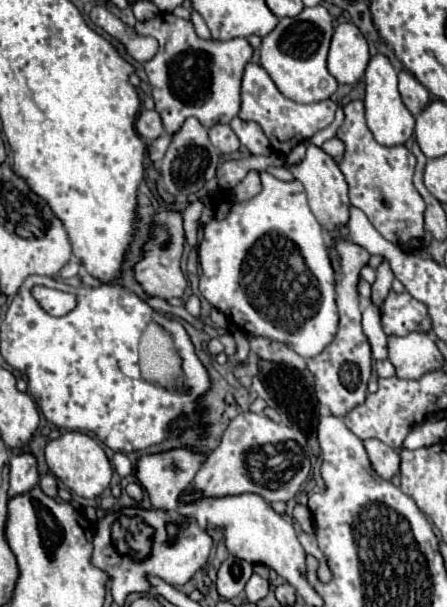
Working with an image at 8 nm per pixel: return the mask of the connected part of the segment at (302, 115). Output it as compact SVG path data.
M246 64L244 78L242 78L242 106L240 106L240 118L252 120L260 124L262 132L268 136L272 152L280 156L288 156L290 150L314 136L318 130L324 130L332 124L336 114L336 104L332 100L322 100L314 104L298 104L286 96L280 94L280 90L272 84L272 78L260 64Z

